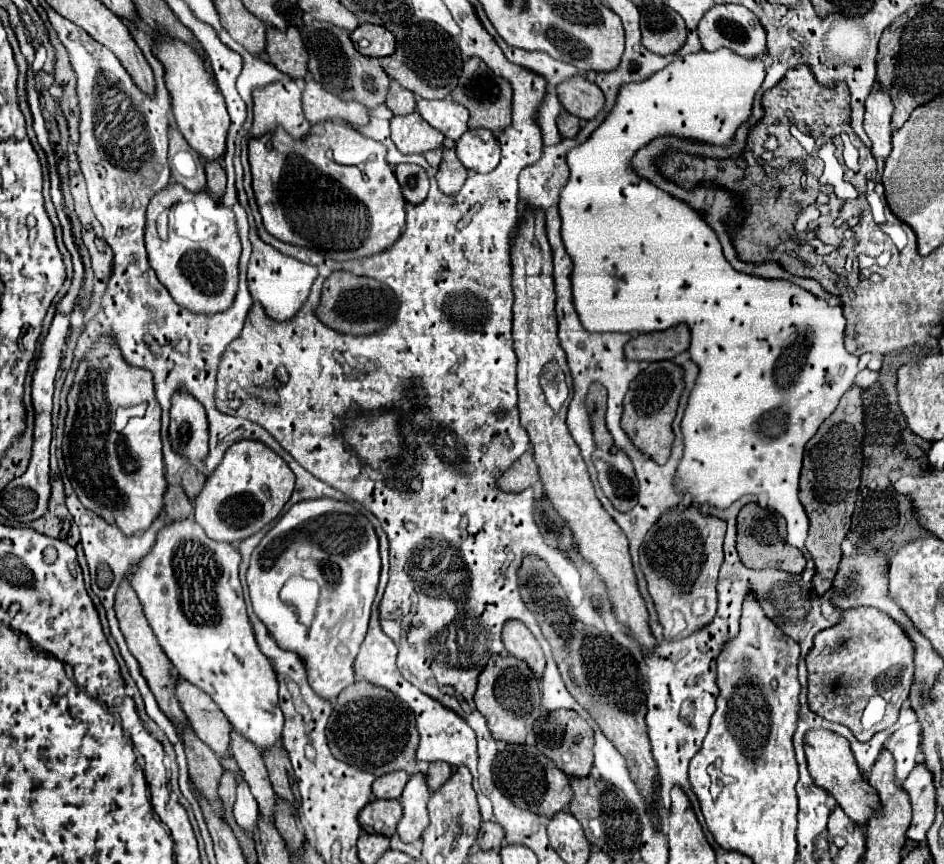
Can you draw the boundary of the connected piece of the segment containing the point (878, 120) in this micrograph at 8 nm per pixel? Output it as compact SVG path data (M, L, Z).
M872 89L870 97L866 99L866 117L864 117L864 129L866 135L872 141L872 155L876 159L888 159L892 147L890 147L890 117L892 117L892 105L890 97L882 93L880 89Z

